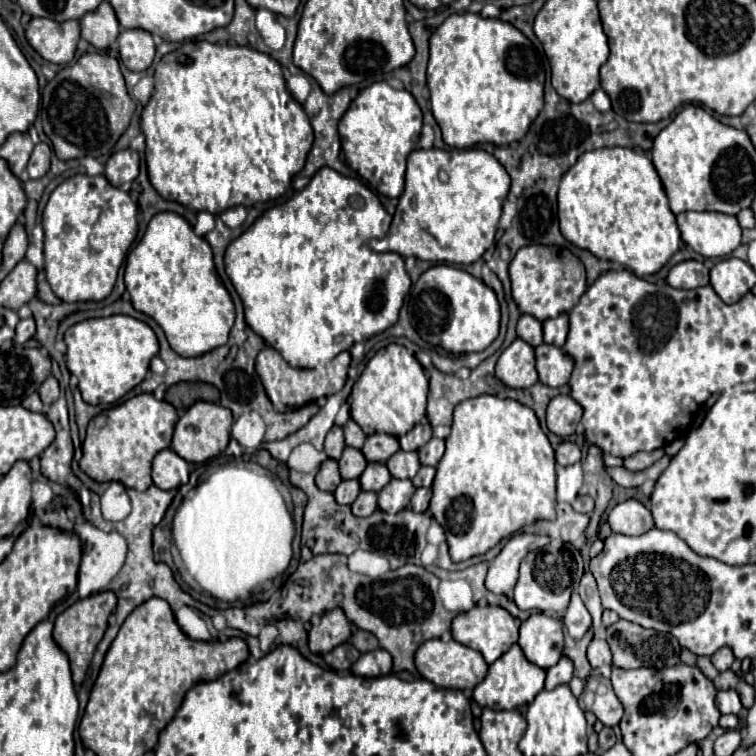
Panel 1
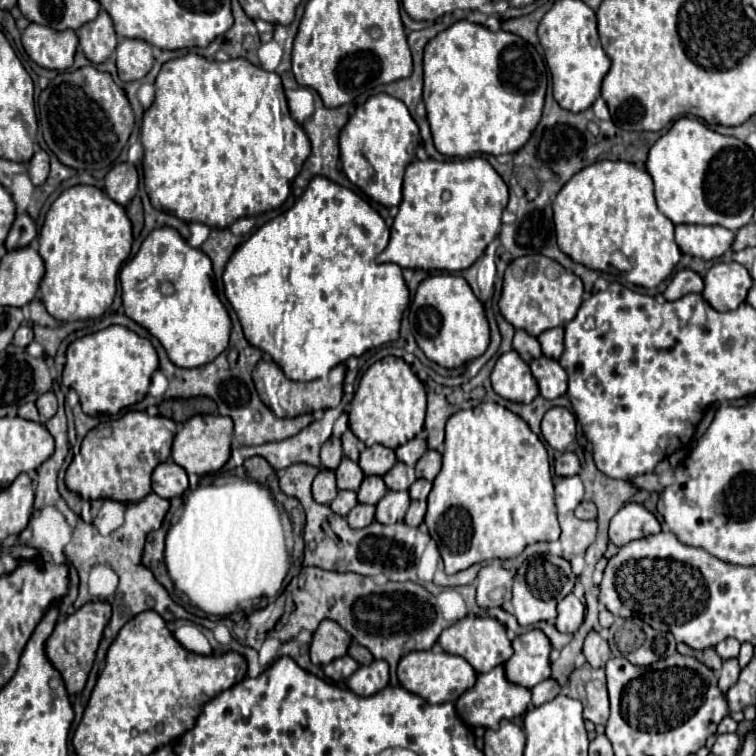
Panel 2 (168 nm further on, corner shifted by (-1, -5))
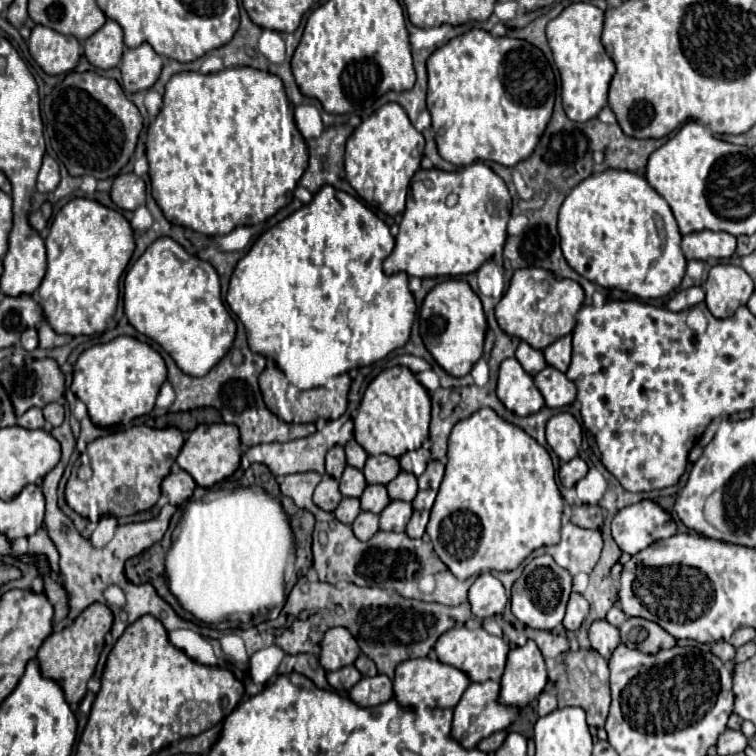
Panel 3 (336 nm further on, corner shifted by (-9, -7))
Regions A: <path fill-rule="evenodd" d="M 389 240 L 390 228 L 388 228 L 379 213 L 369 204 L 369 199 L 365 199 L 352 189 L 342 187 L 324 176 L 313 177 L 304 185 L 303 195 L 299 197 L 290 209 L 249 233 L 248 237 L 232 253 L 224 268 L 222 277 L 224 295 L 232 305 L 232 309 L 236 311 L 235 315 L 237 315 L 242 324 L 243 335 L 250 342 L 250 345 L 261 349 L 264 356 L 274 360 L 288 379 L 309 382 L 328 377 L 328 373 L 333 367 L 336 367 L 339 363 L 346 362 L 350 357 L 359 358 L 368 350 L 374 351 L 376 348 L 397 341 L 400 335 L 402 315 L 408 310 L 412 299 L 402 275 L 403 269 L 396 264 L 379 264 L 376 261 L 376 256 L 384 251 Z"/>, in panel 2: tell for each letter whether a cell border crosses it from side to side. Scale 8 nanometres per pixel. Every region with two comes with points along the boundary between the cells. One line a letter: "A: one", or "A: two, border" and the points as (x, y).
A: one

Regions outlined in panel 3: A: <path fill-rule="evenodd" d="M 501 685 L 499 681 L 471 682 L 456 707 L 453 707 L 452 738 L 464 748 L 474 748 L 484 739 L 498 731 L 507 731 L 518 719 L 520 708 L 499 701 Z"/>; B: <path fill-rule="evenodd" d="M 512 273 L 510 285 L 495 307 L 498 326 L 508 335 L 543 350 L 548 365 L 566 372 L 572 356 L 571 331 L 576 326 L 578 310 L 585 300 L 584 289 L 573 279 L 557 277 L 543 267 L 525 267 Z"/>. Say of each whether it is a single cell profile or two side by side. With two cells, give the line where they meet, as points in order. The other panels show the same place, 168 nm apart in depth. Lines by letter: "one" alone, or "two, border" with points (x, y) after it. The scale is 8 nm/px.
A: one
B: two, border (570, 334), (560, 336), (543, 350)

